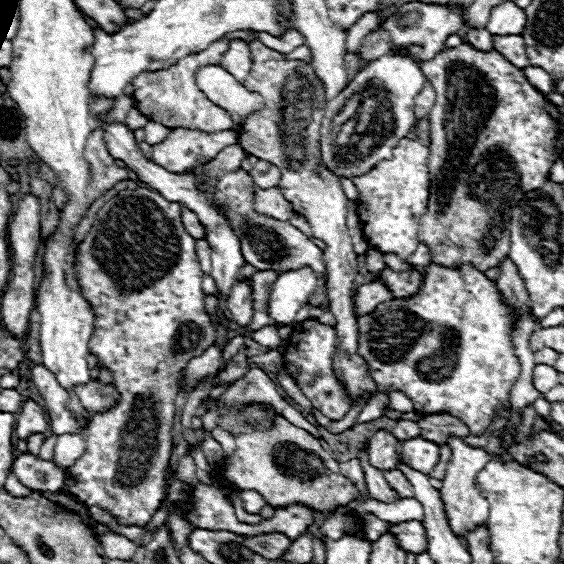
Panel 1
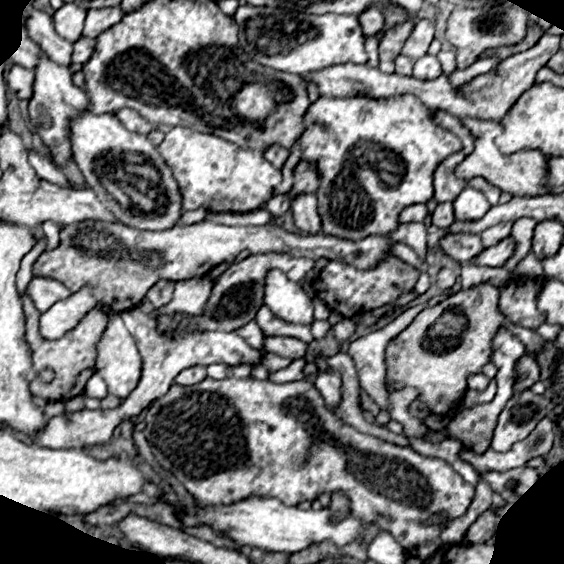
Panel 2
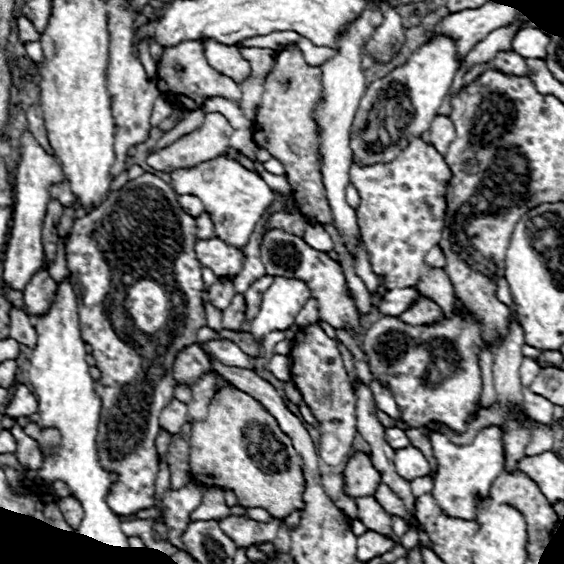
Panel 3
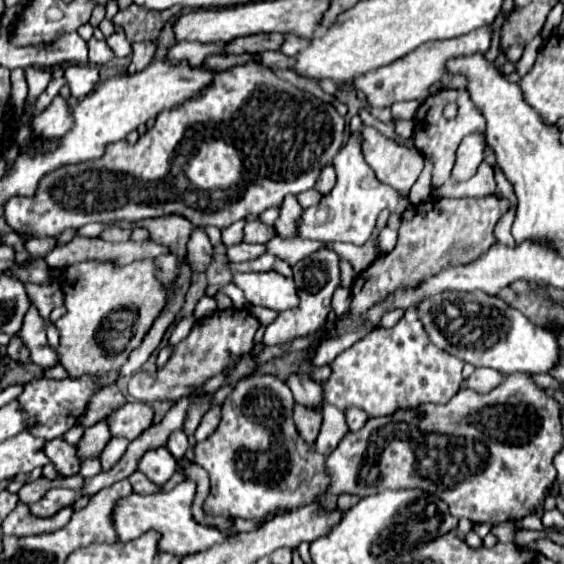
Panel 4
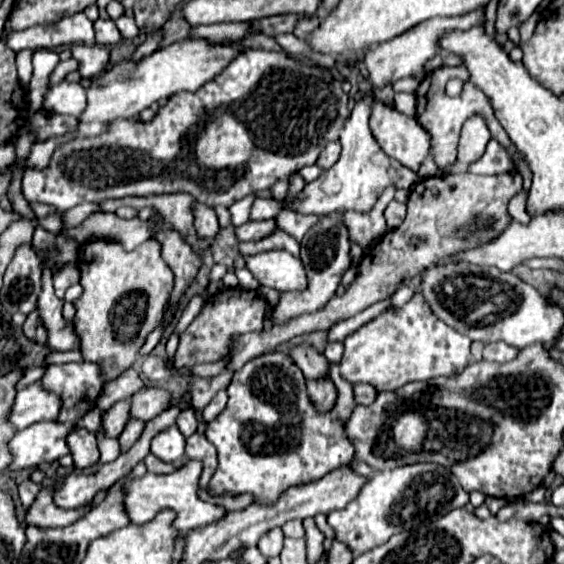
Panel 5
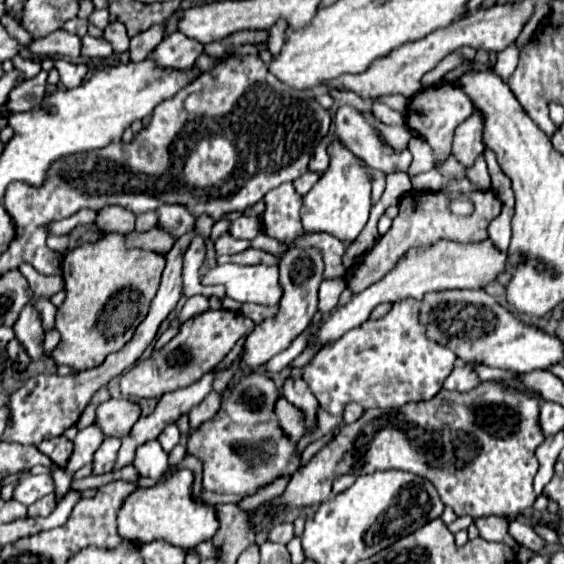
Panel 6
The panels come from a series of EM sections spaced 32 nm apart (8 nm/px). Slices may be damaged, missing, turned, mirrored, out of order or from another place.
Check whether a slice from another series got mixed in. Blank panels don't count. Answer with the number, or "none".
none

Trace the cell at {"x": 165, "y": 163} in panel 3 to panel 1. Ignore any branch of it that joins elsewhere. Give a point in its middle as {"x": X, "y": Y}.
{"x": 182, "y": 148}

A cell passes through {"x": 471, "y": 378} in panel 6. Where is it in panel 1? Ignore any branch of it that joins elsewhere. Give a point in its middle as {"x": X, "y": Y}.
{"x": 423, "y": 103}

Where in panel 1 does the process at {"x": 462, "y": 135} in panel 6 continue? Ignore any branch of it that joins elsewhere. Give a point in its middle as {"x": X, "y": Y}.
{"x": 223, "y": 89}

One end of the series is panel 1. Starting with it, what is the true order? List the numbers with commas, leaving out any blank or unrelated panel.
1, 2, 5, 4, 3, 6

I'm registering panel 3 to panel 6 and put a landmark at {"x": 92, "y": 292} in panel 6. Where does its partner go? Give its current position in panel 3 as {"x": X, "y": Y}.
{"x": 233, "y": 462}

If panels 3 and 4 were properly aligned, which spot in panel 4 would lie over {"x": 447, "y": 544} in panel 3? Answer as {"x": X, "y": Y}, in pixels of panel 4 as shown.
{"x": 89, "y": 522}

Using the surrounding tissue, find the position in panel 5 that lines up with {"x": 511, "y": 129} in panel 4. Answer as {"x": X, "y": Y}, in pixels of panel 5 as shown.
{"x": 517, "y": 107}

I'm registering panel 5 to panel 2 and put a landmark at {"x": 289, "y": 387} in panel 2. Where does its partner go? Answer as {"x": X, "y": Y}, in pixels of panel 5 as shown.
{"x": 236, "y": 196}

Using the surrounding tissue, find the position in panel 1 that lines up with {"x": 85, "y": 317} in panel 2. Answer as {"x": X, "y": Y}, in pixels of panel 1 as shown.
{"x": 223, "y": 105}

